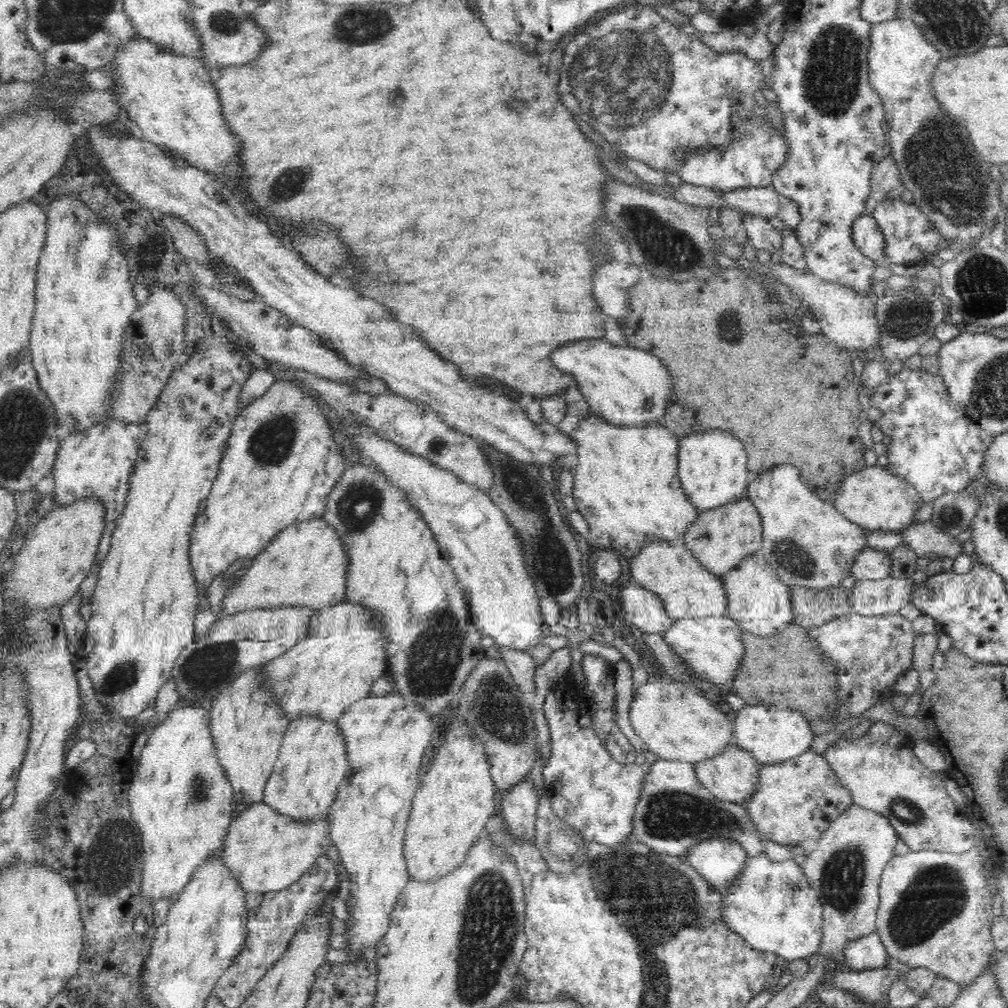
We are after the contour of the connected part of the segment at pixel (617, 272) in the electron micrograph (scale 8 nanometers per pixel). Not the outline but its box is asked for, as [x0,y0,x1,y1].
[596,262,642,318]

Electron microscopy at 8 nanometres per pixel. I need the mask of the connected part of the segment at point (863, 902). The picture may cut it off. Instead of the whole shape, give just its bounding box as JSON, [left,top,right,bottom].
[803,804,898,990]

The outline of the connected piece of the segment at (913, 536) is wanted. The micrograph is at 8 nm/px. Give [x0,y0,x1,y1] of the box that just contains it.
[900,520,964,559]

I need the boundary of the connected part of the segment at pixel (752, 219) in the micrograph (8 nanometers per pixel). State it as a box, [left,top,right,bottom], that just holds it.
[743,214,782,254]

